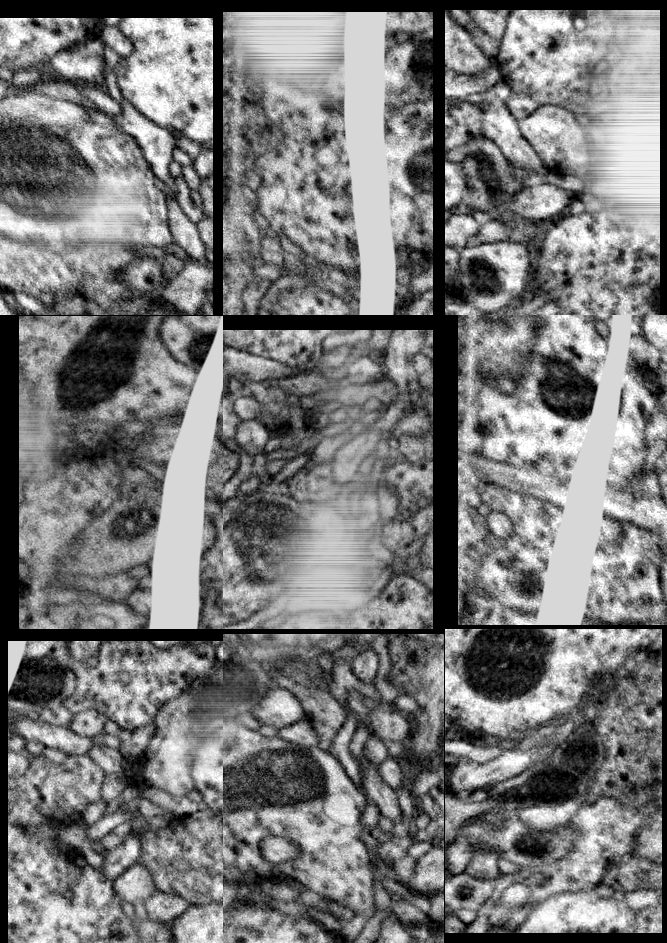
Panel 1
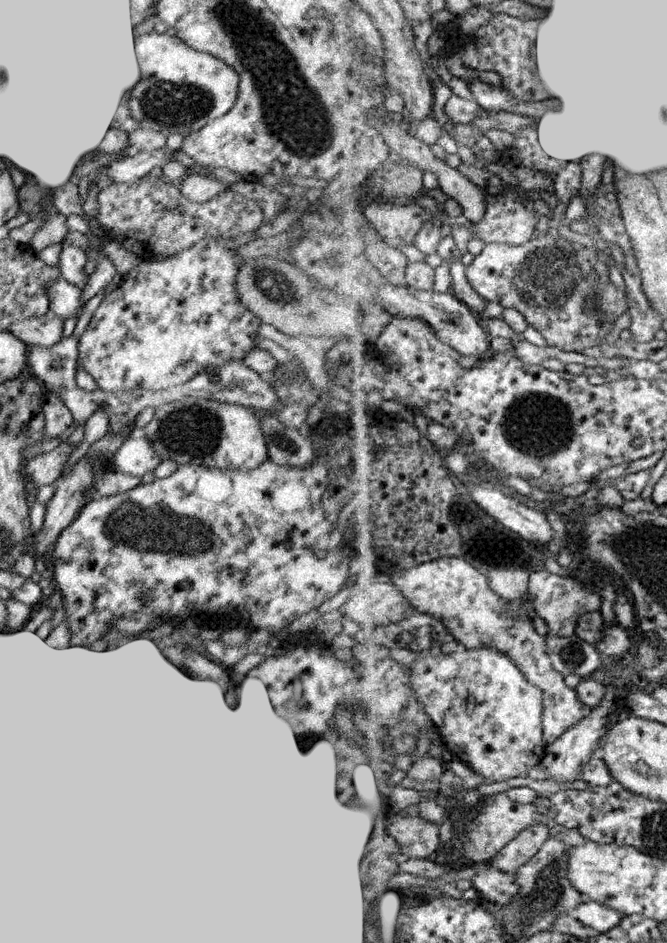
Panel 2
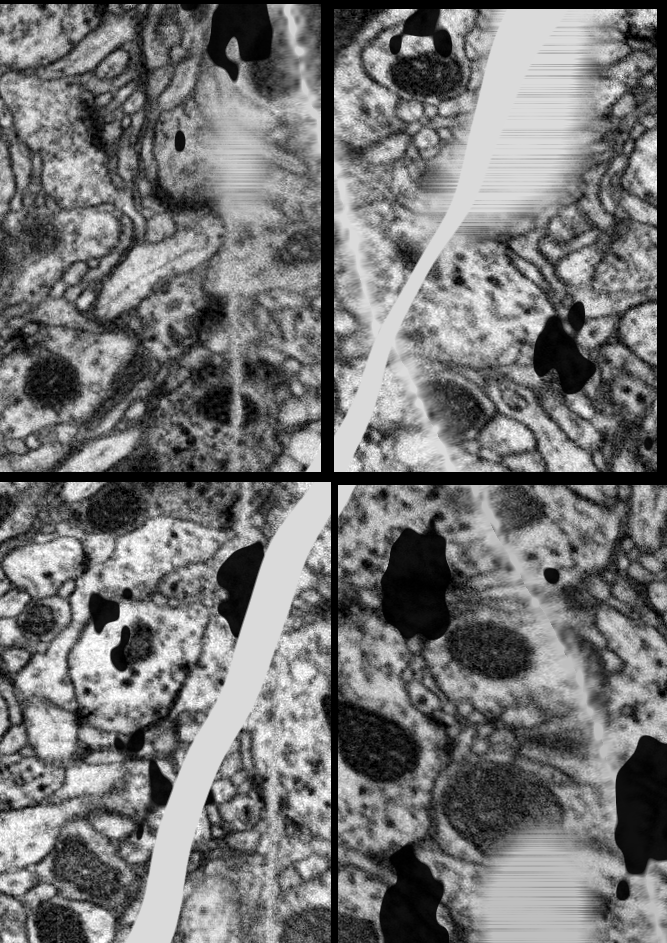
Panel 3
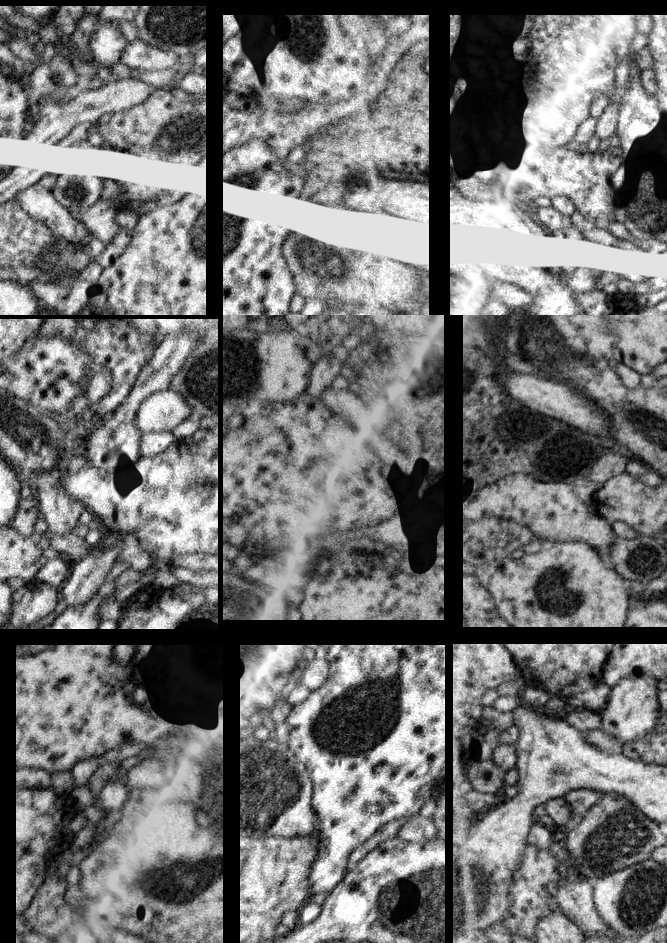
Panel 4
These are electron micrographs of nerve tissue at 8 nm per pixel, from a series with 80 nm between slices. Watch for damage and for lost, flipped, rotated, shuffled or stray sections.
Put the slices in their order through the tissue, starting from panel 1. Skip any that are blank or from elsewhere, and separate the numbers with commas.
1, 2, 3, 4

